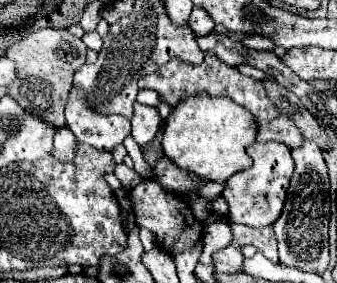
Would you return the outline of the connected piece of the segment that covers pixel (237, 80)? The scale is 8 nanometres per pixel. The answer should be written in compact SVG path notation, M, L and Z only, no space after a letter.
M211 51L205 53L203 63L199 63L199 65L181 63L181 59L169 61L167 65L159 67L155 73L141 77L139 79L139 89L153 89L153 91L157 91L161 101L167 103L167 105L175 105L185 95L193 95L197 91L207 89L207 93L211 93L213 97L223 95L223 97L233 99L235 103L239 103L241 107L245 107L253 115L253 119L257 123L257 141L261 141L261 143L263 141L279 141L279 143L285 143L289 147L297 147L301 143L299 127L295 127L291 117L285 117L285 115L281 115L277 111L277 107L267 97L263 83L253 79L253 77L249 77L249 75L239 73L237 67L231 67L231 65L223 63L221 59L217 59L217 55L211 55Z

